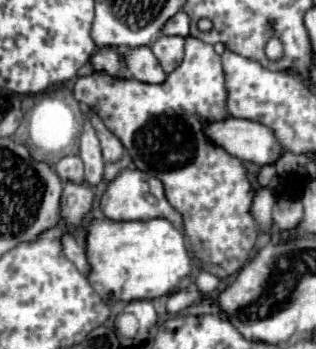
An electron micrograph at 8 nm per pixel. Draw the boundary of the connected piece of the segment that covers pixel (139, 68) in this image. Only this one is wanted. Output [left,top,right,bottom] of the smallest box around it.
[122,45,166,83]

